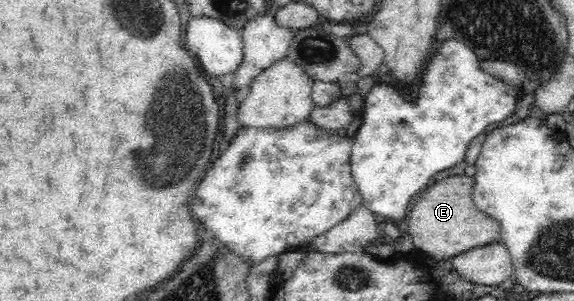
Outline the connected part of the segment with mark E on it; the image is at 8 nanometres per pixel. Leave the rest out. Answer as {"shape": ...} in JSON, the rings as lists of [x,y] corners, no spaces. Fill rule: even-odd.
{"shape":[[[465,174],[449,176],[426,187],[421,192],[425,195],[419,199],[419,203],[417,203],[417,197],[414,199],[405,219],[407,221],[405,229],[413,239],[417,251],[439,262],[469,249],[500,241],[501,230],[497,220],[490,218],[473,204],[471,197],[473,187],[473,177],[465,176]]]}

